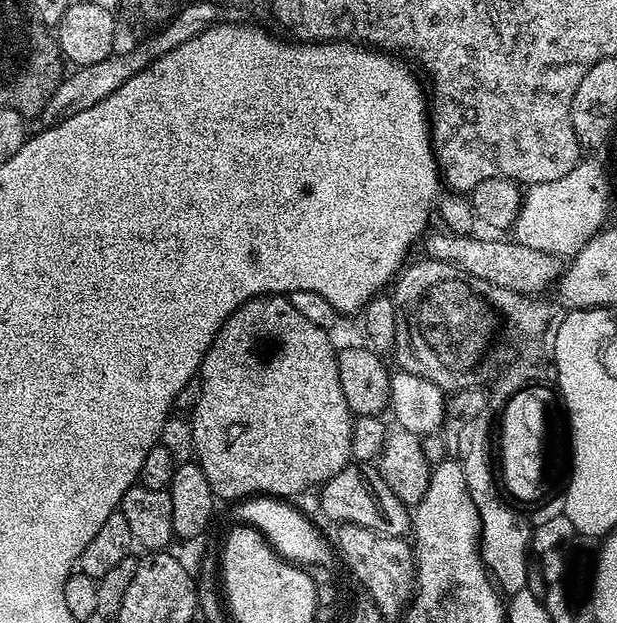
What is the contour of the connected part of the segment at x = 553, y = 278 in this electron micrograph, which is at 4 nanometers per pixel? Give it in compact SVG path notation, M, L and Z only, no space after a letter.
M433 231L424 236L424 254L435 261L443 261L479 277L496 287L511 289L520 295L540 296L549 286L560 280L563 263L551 253L539 253L539 249L530 249L528 245L506 239L476 239L473 235L460 235L457 231Z

